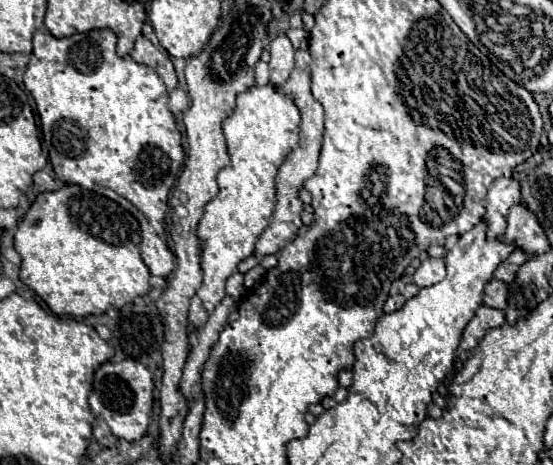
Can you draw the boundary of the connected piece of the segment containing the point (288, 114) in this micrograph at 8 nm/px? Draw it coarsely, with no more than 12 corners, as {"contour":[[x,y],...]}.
{"contour":[[273,85],[223,121],[231,165],[205,205],[189,331],[225,297],[275,211],[299,109]]}

